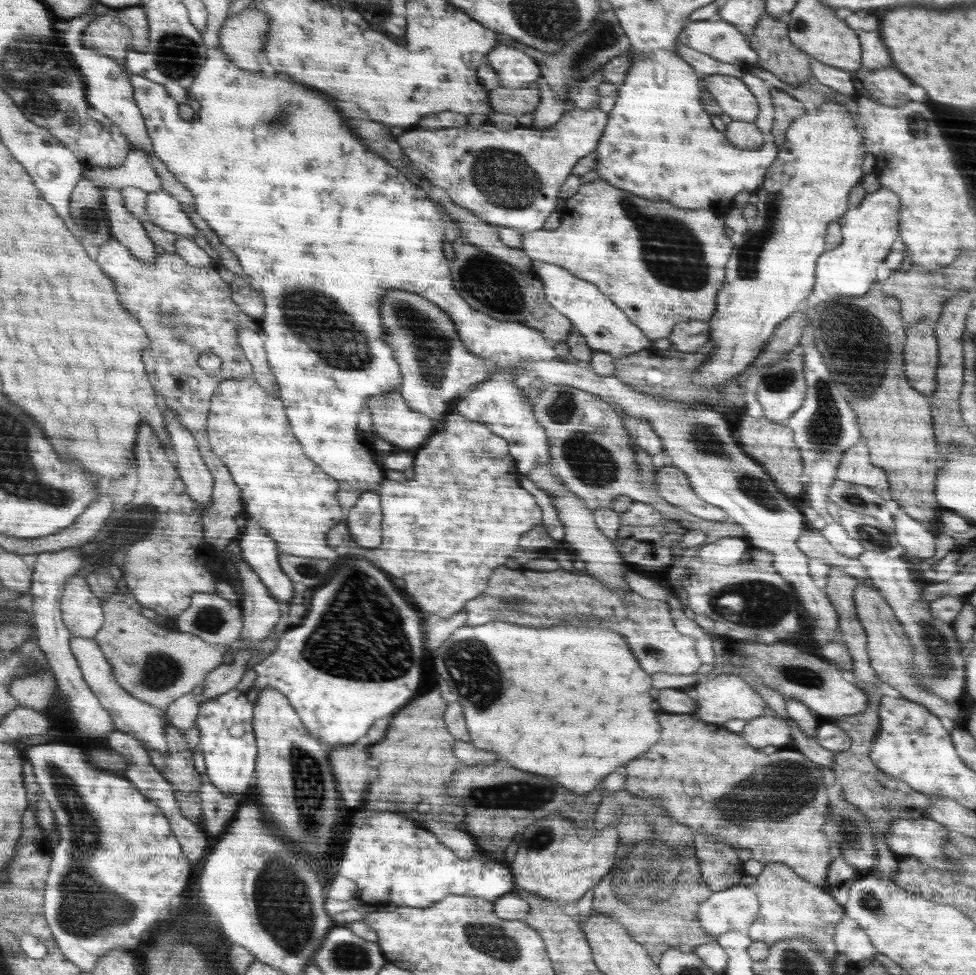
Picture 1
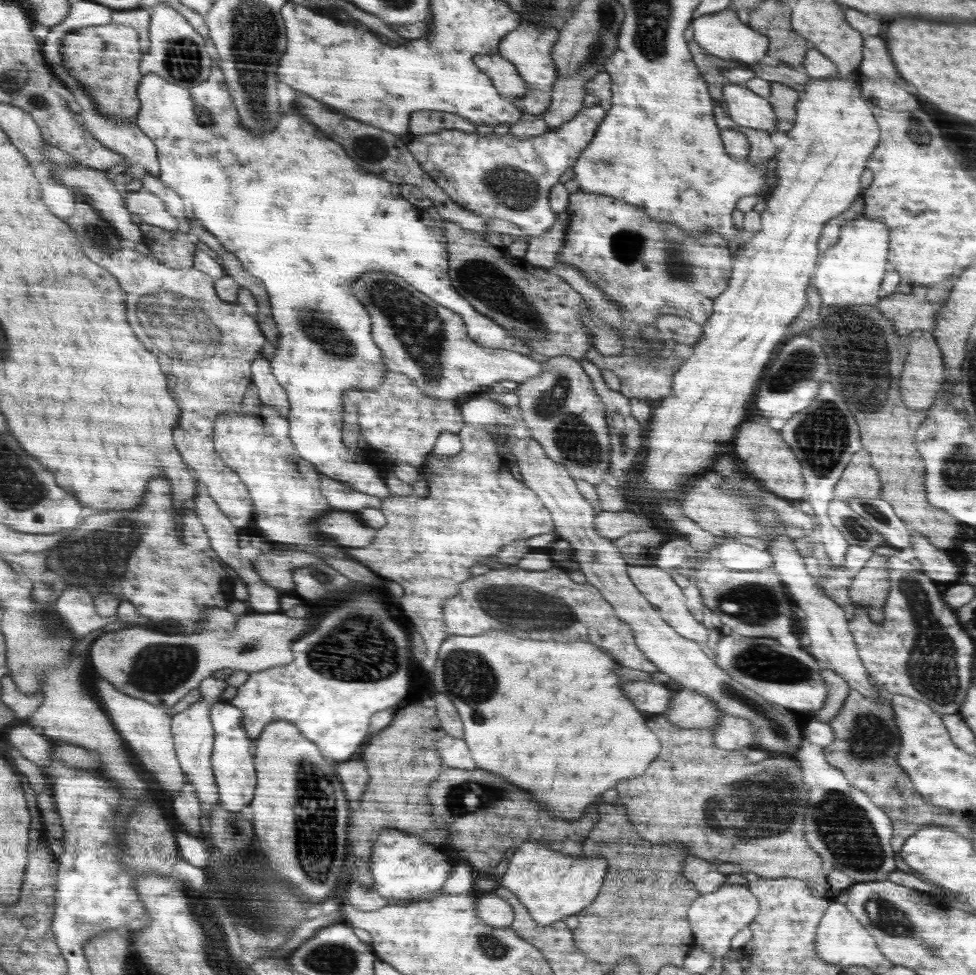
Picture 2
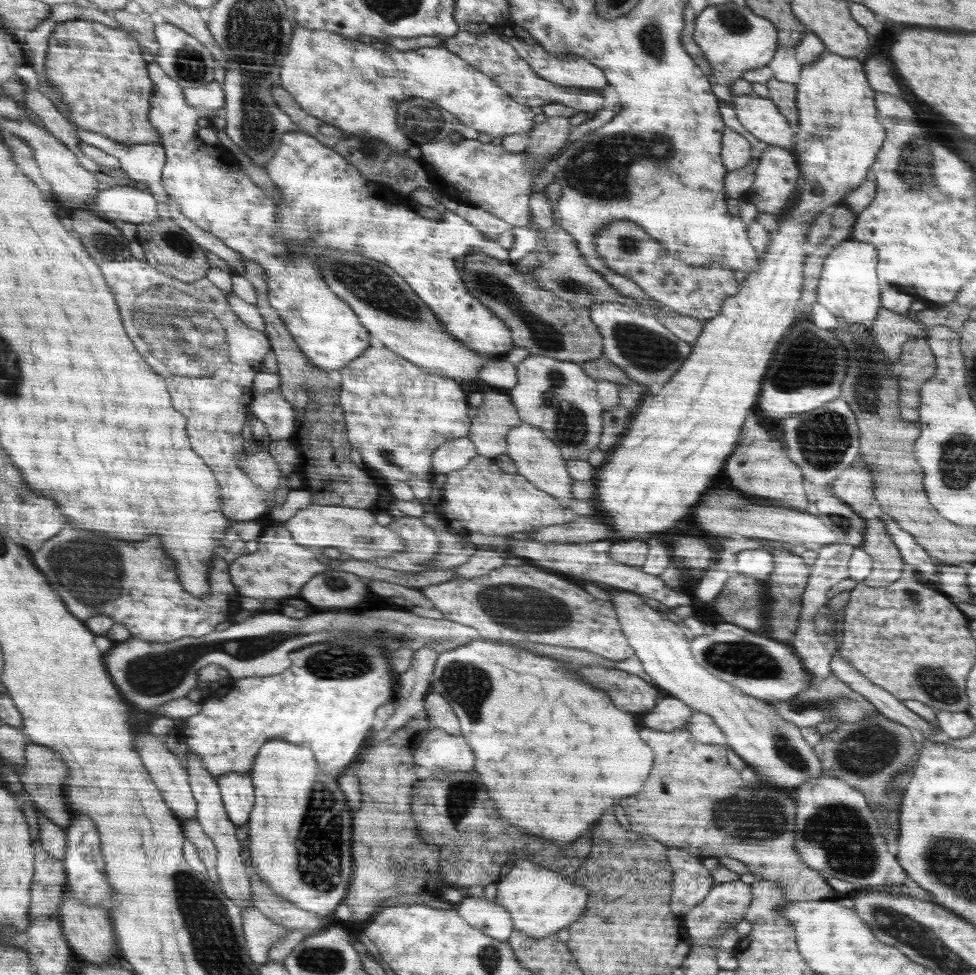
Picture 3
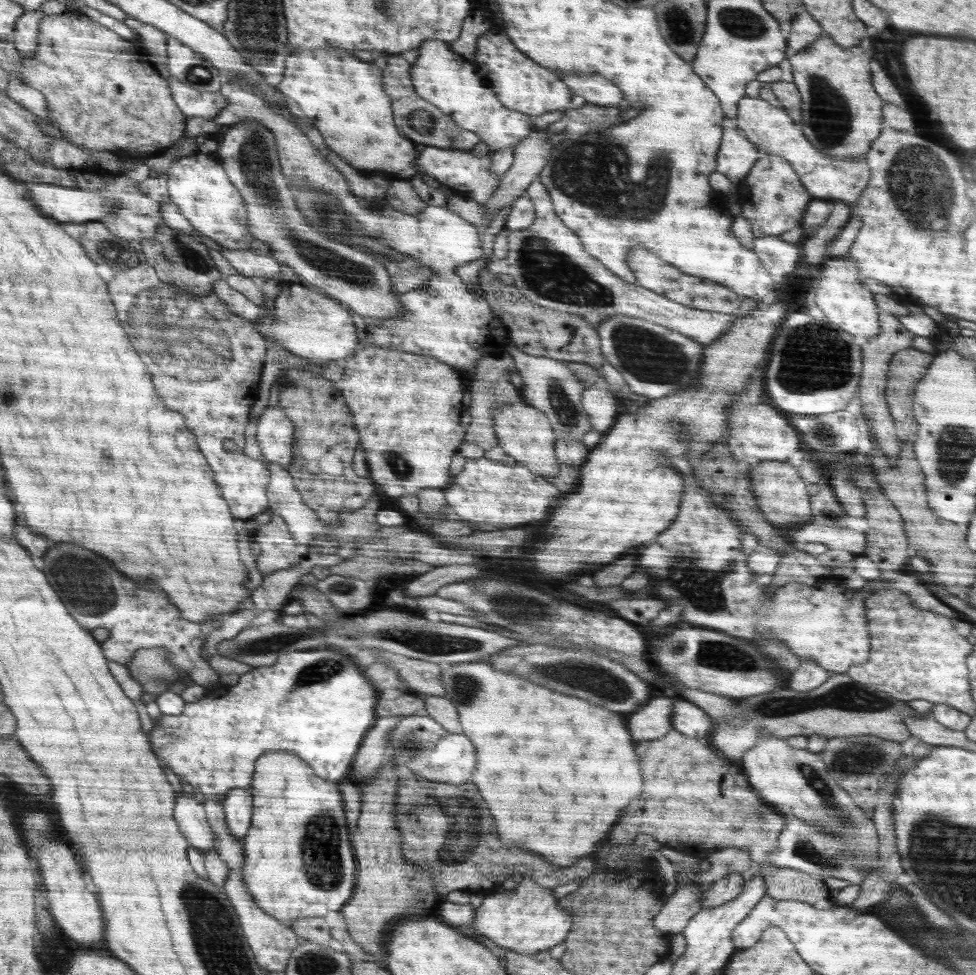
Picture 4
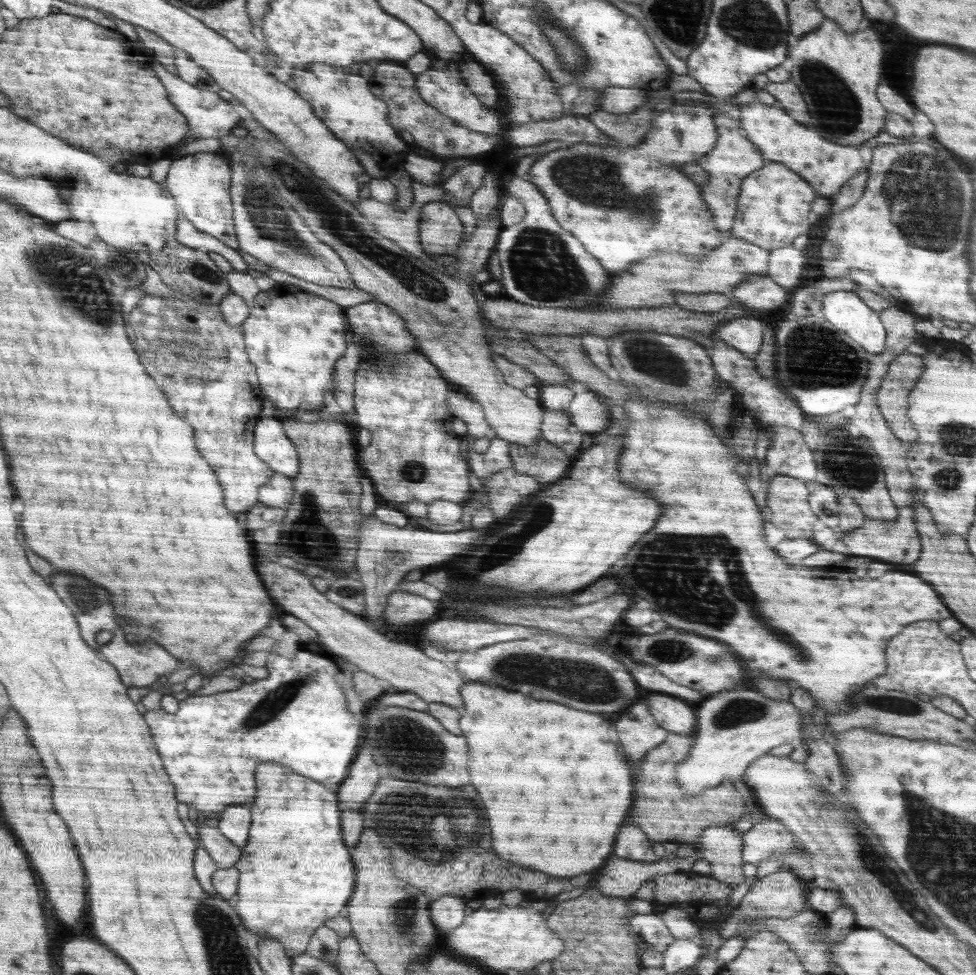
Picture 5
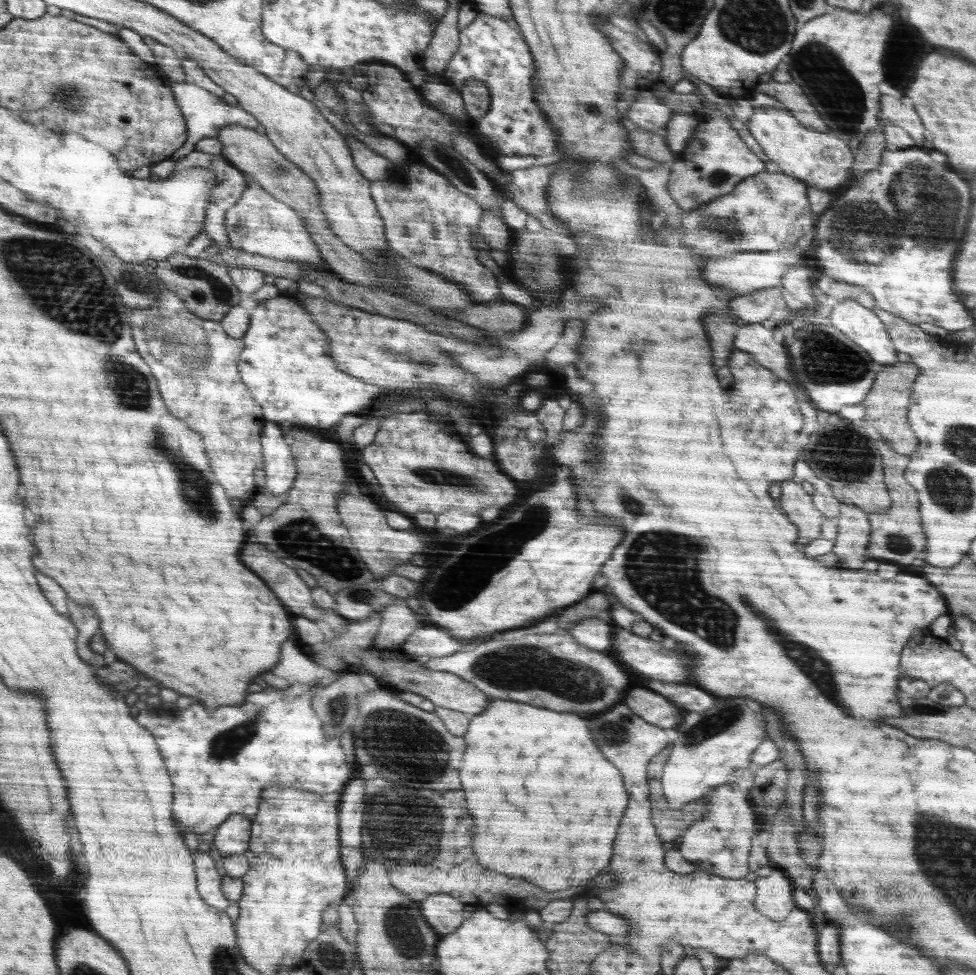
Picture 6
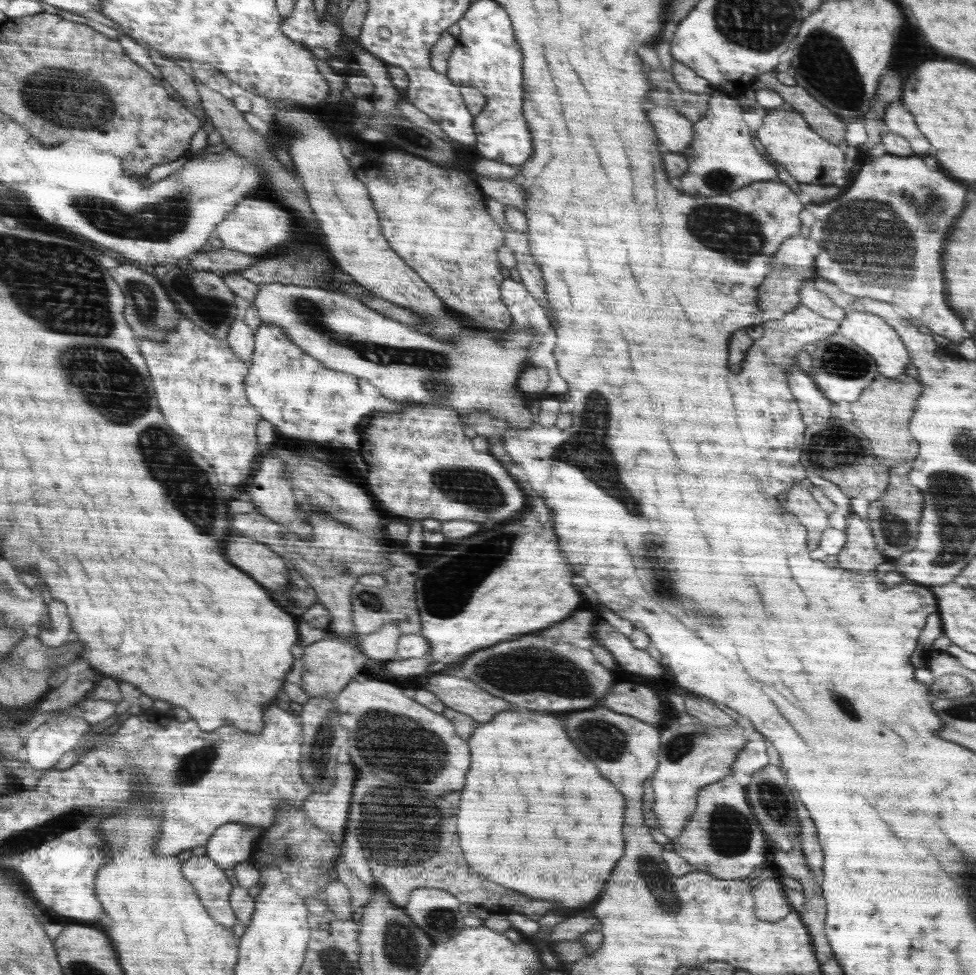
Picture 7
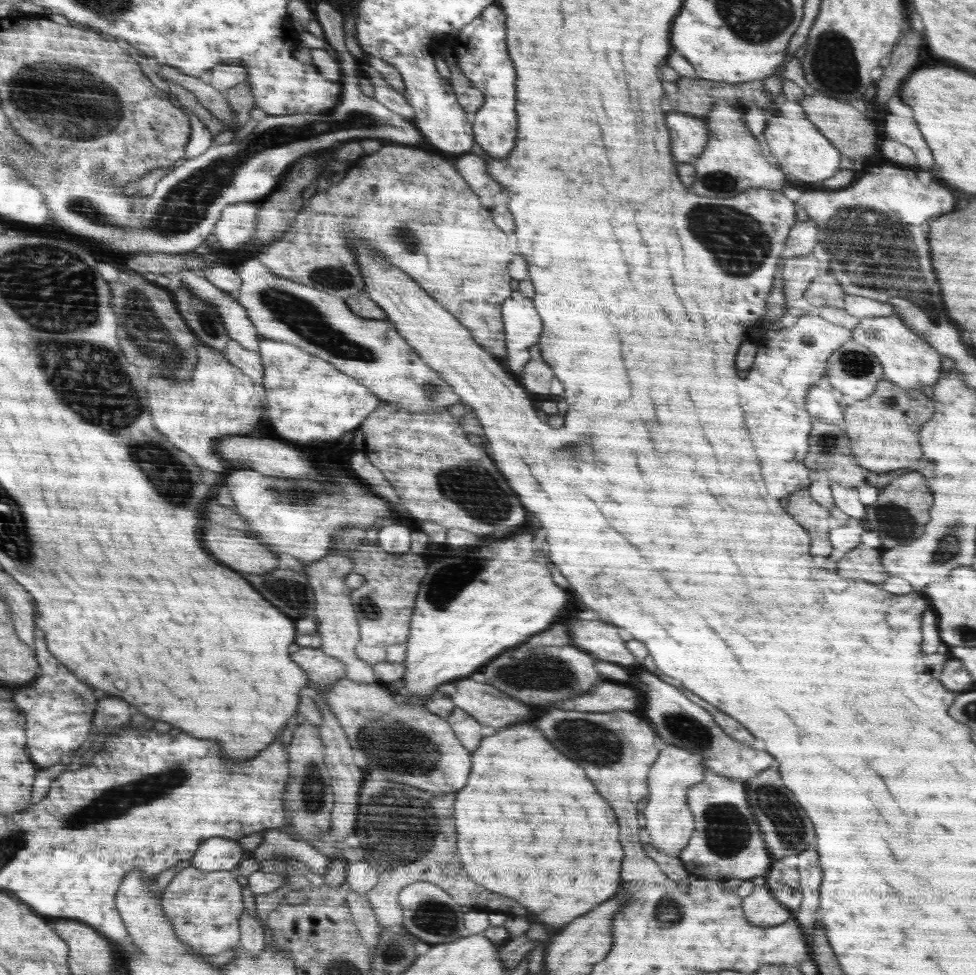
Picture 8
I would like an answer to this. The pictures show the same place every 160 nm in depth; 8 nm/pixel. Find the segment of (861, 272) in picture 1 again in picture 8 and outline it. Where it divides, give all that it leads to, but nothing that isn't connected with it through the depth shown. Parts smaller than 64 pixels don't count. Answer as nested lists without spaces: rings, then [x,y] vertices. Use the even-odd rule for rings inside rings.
[[[900,316],[868,317],[851,330],[851,338],[871,350],[883,368],[883,378],[901,386],[919,390],[934,388],[942,372],[940,354],[908,327]]]

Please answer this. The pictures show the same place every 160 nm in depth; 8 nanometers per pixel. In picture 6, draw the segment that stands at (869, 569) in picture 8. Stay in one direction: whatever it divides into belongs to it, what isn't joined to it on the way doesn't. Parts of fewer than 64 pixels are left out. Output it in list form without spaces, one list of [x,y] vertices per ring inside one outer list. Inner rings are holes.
[[[841,503],[838,519],[838,538],[834,554],[840,558],[840,566],[858,570],[864,564],[864,550],[868,548],[870,523],[868,513],[856,505]]]

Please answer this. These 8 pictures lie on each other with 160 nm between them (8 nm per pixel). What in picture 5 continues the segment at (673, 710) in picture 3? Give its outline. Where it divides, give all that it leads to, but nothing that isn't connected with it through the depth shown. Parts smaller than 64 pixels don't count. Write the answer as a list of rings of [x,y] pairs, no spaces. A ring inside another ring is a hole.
[[[646,702],[636,703],[616,720],[616,734],[620,734],[620,750],[632,758],[632,764],[642,760],[648,746],[661,745],[670,732],[660,726]]]

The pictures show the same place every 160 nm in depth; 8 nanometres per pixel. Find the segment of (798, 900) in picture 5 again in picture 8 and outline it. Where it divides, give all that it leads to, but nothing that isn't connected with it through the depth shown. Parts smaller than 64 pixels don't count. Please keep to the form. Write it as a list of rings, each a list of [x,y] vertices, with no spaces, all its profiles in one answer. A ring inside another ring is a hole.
[[[767,885],[755,886],[753,892],[742,898],[745,917],[759,927],[784,924],[794,913],[771,893]]]

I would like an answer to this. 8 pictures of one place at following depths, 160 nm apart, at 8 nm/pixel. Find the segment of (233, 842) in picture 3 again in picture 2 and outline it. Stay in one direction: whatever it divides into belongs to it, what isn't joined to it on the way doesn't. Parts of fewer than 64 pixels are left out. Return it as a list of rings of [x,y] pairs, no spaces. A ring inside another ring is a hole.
[[[214,677],[206,678],[198,686],[201,692],[201,699],[192,704],[188,709],[171,717],[171,733],[177,759],[181,769],[185,772],[186,778],[195,786],[197,797],[199,798],[200,808],[206,812],[208,820],[209,812],[219,804],[219,796],[214,780],[214,773],[211,765],[211,754],[213,751],[214,731],[209,717],[211,706],[222,700],[227,683],[224,680],[217,680]]]

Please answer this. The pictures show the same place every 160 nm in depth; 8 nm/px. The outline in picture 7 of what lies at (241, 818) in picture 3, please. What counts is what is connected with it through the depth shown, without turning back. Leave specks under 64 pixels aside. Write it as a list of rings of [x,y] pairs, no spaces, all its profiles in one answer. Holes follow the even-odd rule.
[[[227,824],[215,830],[206,844],[206,856],[217,862],[224,870],[249,860],[254,848],[254,840],[262,834],[263,827],[244,827]]]

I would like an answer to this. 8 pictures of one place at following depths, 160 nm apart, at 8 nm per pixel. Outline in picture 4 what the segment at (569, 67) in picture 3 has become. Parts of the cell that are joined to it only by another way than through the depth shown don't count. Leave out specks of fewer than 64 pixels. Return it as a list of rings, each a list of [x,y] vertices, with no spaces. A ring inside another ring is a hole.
[[[557,74],[557,76],[572,90],[572,93],[582,96],[587,103],[615,108],[624,100],[624,92],[602,76],[596,76],[596,74],[586,74],[586,76]]]

